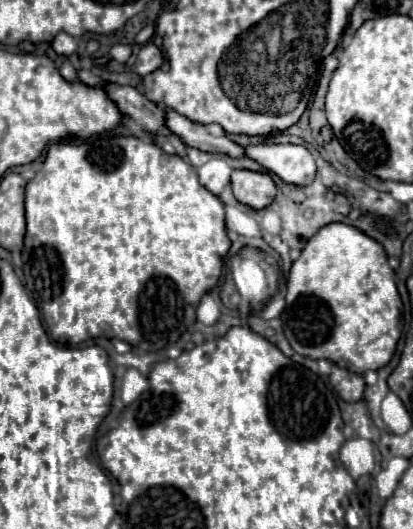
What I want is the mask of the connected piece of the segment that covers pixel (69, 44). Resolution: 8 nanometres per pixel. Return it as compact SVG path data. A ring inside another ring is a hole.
M58 33L58 37L54 37L54 41L52 41L52 47L58 55L64 55L64 57L70 57L78 49L76 39L70 37L68 33Z

